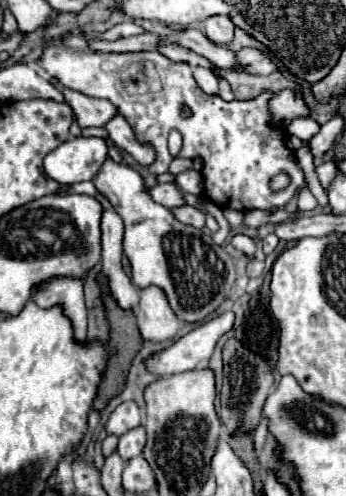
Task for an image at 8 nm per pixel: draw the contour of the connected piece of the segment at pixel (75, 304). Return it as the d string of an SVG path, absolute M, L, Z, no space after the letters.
M51 277L33 289L31 299L39 307L53 307L61 303L65 307L67 317L73 321L75 339L87 339L87 311L83 299L85 277Z

